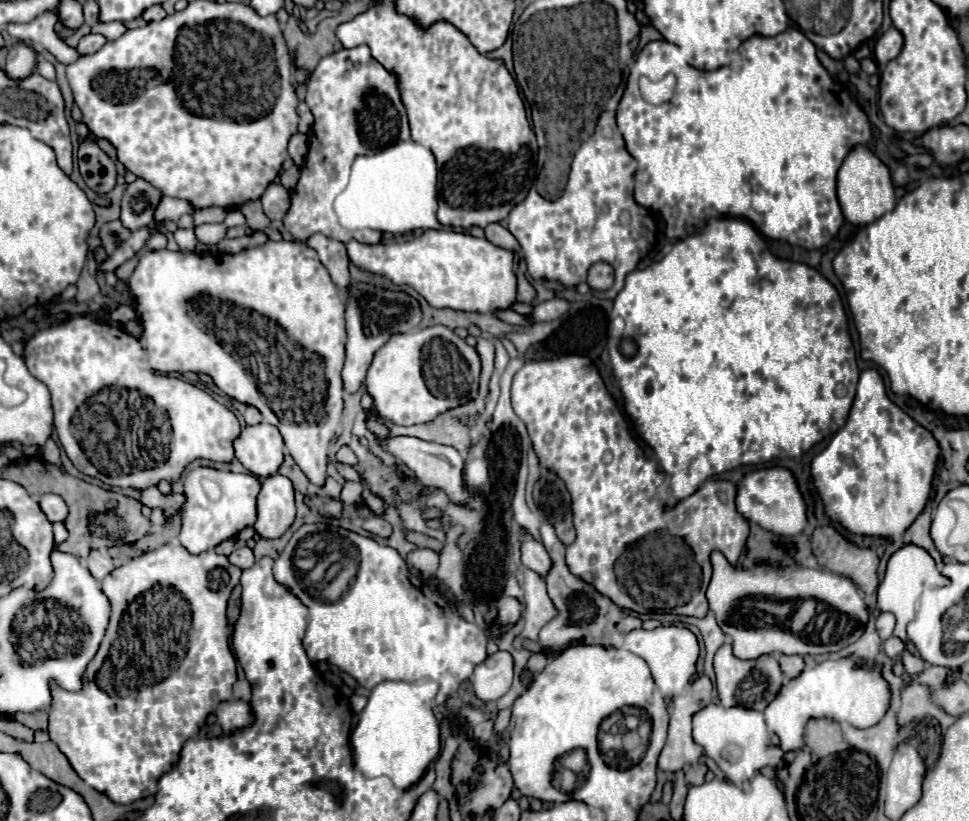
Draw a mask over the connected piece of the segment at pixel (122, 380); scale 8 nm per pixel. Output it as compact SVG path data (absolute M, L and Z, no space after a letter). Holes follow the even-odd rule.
M75 316L37 332L25 344L27 346L23 354L25 364L29 372L37 380L41 380L51 392L53 428L73 466L79 472L101 480L103 484L143 490L151 484L157 484L159 480L167 480L167 482L179 480L185 466L197 458L207 458L217 462L233 460L235 456L233 438L237 438L241 430L235 414L217 400L213 400L207 392L199 390L197 386L181 378L161 376L149 368L143 368L141 346L135 340L127 342L127 338L133 336L129 336L125 330L117 326L103 324L87 316ZM147 396L151 396L151 400L155 402L151 408L145 406L147 402L135 404L135 400L147 400Z

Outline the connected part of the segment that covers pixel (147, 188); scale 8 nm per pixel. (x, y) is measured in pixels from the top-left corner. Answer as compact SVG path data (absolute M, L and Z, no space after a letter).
M137 178L135 182L127 184L121 200L121 222L129 230L137 230L147 226L159 206L163 194L153 188L147 180Z

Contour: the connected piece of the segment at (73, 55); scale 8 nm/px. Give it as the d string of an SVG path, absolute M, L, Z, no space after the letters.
M43 12L31 22L25 24L7 24L9 36L17 38L18 41L25 42L36 52L49 50L59 62L71 64L79 58L79 52L69 48L53 30L57 20L55 12Z

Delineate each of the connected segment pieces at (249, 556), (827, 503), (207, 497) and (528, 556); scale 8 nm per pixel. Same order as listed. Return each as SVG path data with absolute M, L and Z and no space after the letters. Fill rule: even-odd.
M241 546L241 548L235 548L233 554L229 556L229 562L239 566L241 570L245 568L251 568L253 562L255 562L255 556L253 556L253 550L249 546Z
M869 368L859 376L857 394L845 426L833 436L831 444L813 458L811 476L815 490L823 500L825 516L829 520L837 520L851 534L879 536L891 542L895 536L903 536L903 532L915 522L919 512L923 512L931 494L931 484L937 470L939 454L941 448L939 442L933 438L933 434L917 422L913 430L913 418L887 398L885 384L879 372ZM845 456L853 458L853 464L843 462L841 458Z
M199 466L183 480L185 502L181 506L181 532L179 542L187 552L201 554L215 550L223 540L237 536L243 528L253 526L257 520L257 494L261 490L259 478L253 474L235 474Z
M521 532L521 560L527 568L535 570L537 574L545 576L547 570L551 568L551 560L549 560L549 554L547 550L543 548L543 544L535 542L527 532Z

